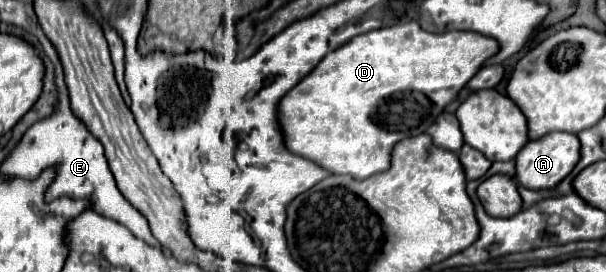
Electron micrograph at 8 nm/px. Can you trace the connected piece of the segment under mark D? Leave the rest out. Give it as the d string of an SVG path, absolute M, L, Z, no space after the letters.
M416 21L358 35L328 53L310 75L280 99L278 125L284 135L284 145L294 155L312 159L334 175L366 179L382 173L390 167L392 147L406 137L422 135L496 51L498 43L492 37L472 31L428 33Z

